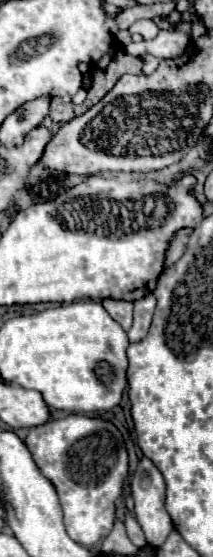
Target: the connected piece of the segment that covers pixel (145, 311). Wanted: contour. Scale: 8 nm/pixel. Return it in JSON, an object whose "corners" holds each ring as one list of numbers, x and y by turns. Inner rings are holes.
{"corners":[[152,294,134,302,134,324,128,332,130,342,140,342,148,334,154,308,156,308,156,298]]}

